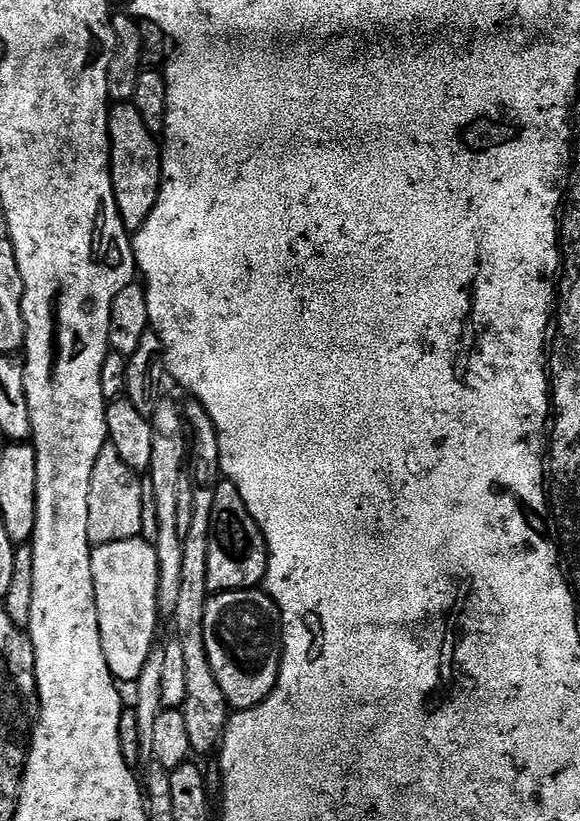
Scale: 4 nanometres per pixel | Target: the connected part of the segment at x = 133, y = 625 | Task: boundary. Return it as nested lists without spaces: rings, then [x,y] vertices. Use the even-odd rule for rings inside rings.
[[[143,538],[97,544],[92,549],[92,577],[106,662],[117,681],[136,680],[153,654],[156,623],[162,619],[156,549]]]

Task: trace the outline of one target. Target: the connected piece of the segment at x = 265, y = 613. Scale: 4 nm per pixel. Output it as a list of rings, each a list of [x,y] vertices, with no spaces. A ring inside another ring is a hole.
[[[243,588],[209,595],[204,619],[204,641],[206,658],[210,658],[210,670],[214,670],[214,678],[218,678],[218,686],[222,686],[222,694],[229,709],[257,708],[274,690],[280,673],[282,629],[280,611],[267,591],[260,588]]]

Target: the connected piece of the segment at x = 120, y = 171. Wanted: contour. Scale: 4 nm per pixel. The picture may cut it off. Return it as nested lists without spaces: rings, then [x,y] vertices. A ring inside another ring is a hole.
[[[116,102],[108,109],[108,149],[114,198],[118,214],[129,233],[136,233],[150,218],[150,210],[158,202],[160,193],[160,158],[161,145],[157,137],[142,122],[142,114],[130,102]]]

